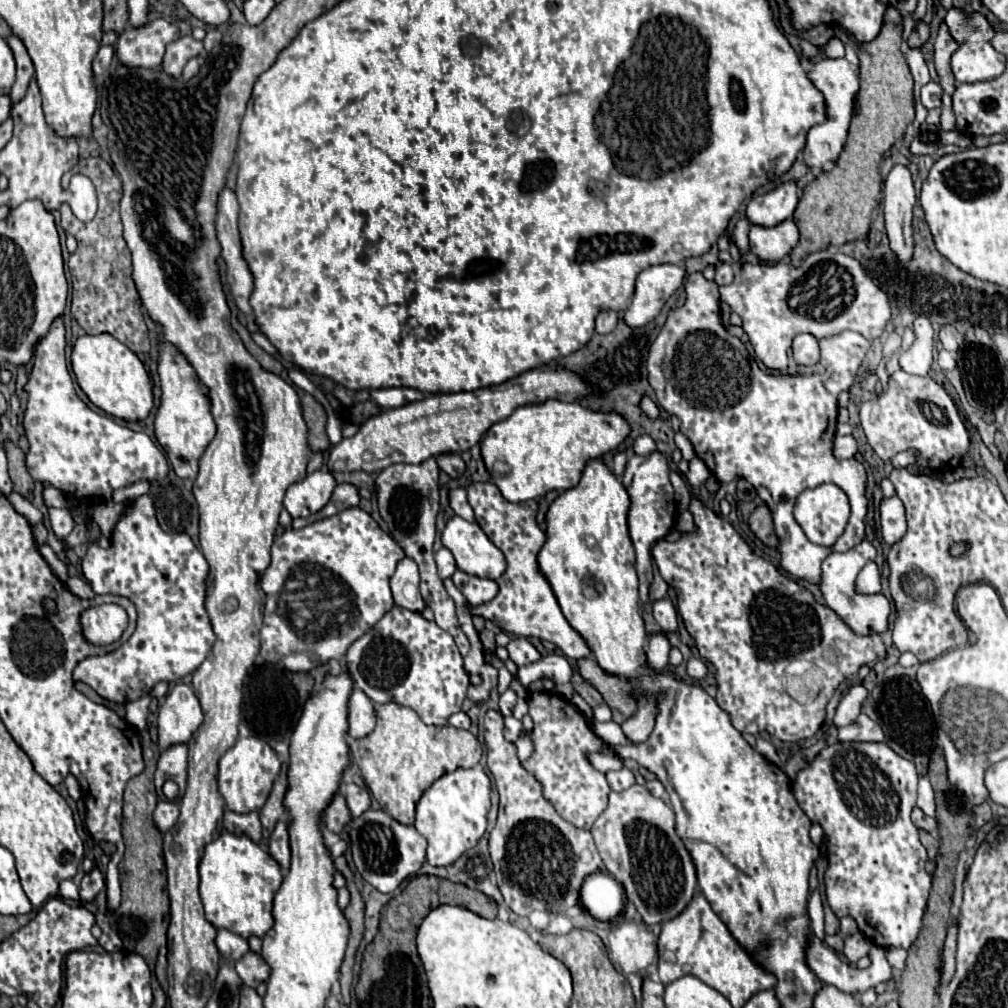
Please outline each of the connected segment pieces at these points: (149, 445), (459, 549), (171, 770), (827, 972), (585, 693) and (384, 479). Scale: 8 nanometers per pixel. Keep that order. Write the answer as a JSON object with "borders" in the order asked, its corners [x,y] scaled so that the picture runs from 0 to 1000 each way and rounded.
{"borders":[[[[58,315],[52,327],[38,339],[32,369],[24,387],[28,391],[24,407],[24,431],[30,438],[26,462],[34,476],[63,486],[71,494],[109,496],[115,484],[125,484],[137,476],[161,476],[167,458],[159,444],[143,431],[133,429],[109,413],[91,409],[73,387],[63,355],[63,321]]],[[[448,512],[438,526],[438,540],[450,550],[458,567],[494,575],[502,565],[502,554],[492,544],[472,518],[462,518],[456,512]]],[[[185,738],[169,740],[167,744],[163,744],[159,748],[155,770],[153,770],[155,786],[157,786],[159,794],[163,794],[163,788],[159,782],[165,774],[173,774],[179,780],[179,788],[175,792],[175,794],[179,794],[179,790],[183,788],[183,782],[185,782],[185,762],[187,762],[187,740]]],[[[806,929],[804,933],[804,938],[800,942],[800,952],[802,952],[802,958],[810,964],[810,968],[817,974],[817,976],[823,976],[823,978],[829,978],[833,984],[839,984],[839,986],[845,986],[845,988],[853,988],[857,986],[861,980],[867,980],[871,974],[881,974],[885,970],[885,960],[879,952],[879,942],[873,940],[873,938],[865,938],[863,942],[863,958],[861,960],[849,960],[849,958],[843,958],[837,950],[833,950],[827,942],[823,942],[821,938],[817,938],[810,929]]],[[[569,667],[569,671],[567,671],[567,679],[569,679],[569,685],[589,702],[589,700],[593,700],[595,696],[597,696],[597,690],[595,690],[595,687],[593,685],[589,685],[585,679],[581,679],[579,677],[579,673],[573,669],[573,667]]],[[[425,454],[417,460],[389,460],[381,464],[375,474],[373,474],[373,496],[377,510],[385,522],[385,530],[399,542],[403,552],[411,554],[415,563],[417,563],[417,587],[421,597],[431,605],[431,617],[440,623],[444,629],[454,639],[454,645],[458,651],[464,649],[466,637],[462,629],[458,629],[452,613],[452,601],[450,595],[444,591],[438,575],[435,573],[433,567],[433,558],[431,558],[431,532],[433,532],[433,508],[435,508],[435,460],[433,454]]]]}

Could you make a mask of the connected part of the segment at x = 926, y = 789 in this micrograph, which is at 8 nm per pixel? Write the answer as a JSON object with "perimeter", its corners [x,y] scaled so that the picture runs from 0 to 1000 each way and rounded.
{"perimeter":[[[913,772],[913,778],[911,778],[911,800],[915,802],[915,806],[919,810],[927,810],[927,786],[925,786],[925,779],[921,772]]]}

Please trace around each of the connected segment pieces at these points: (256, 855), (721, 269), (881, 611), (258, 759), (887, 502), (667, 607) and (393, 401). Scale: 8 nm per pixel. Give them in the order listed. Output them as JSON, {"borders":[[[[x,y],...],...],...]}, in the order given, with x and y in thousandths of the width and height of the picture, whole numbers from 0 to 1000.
{"borders":[[[[220,825],[216,833],[204,839],[198,855],[198,891],[204,911],[214,921],[224,921],[244,933],[248,929],[260,931],[272,917],[270,891],[278,877],[280,865],[276,855],[246,829]]],[[[716,262],[710,266],[710,282],[712,284],[718,284],[718,282],[724,282],[728,276],[728,270],[726,270],[726,264],[724,262]]],[[[855,536],[849,544],[843,544],[841,548],[827,548],[815,558],[815,569],[813,569],[813,587],[817,591],[817,597],[839,615],[839,619],[849,629],[875,629],[881,623],[881,609],[883,609],[883,597],[875,591],[853,591],[847,585],[847,573],[855,565],[855,562],[869,554],[869,546],[861,536]]],[[[252,730],[236,732],[236,736],[218,752],[216,786],[220,788],[226,804],[234,808],[254,806],[262,800],[276,766],[278,766],[278,754],[262,734],[256,734]]],[[[891,492],[875,494],[873,498],[873,526],[879,540],[891,538],[895,530],[899,530],[899,512],[897,500]]],[[[655,593],[649,597],[649,613],[655,619],[657,625],[667,627],[673,623],[673,615],[671,615],[671,603],[667,601],[665,593]]],[[[375,385],[375,387],[367,387],[367,393],[375,399],[377,405],[383,405],[383,407],[421,395],[421,391],[411,385]]]]}

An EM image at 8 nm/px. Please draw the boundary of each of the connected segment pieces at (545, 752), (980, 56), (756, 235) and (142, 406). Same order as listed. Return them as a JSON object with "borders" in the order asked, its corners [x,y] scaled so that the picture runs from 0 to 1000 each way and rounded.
{"borders":[[[[528,687],[524,698],[530,714],[530,748],[520,756],[520,760],[534,772],[540,790],[548,796],[554,808],[558,808],[558,812],[573,821],[585,823],[589,813],[601,804],[605,788],[601,770],[589,764],[581,754],[581,746],[599,746],[597,734],[587,726],[583,714],[573,706],[573,702],[550,687]]],[[[942,8],[937,22],[950,44],[950,50],[944,54],[944,71],[946,71],[948,81],[978,81],[978,79],[990,77],[996,71],[998,56],[988,52],[986,46],[982,44],[984,38],[988,36],[988,30],[982,26],[976,14],[972,12],[958,14],[952,8]]],[[[786,218],[772,224],[744,224],[744,248],[754,260],[774,260],[792,242],[792,226]]],[[[111,331],[79,333],[71,345],[71,367],[89,399],[121,417],[143,417],[151,403],[151,379],[139,355]]]]}

